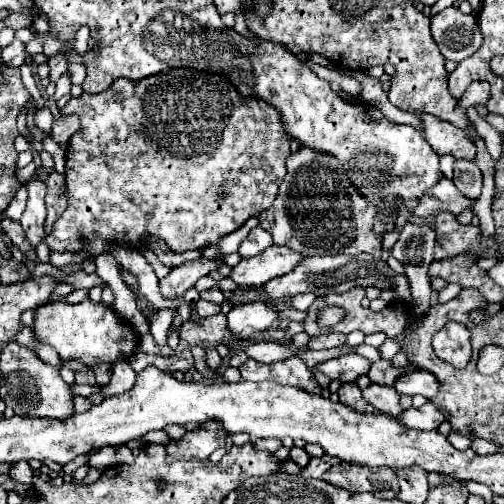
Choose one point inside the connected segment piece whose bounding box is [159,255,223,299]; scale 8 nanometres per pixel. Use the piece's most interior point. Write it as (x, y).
(181, 278)

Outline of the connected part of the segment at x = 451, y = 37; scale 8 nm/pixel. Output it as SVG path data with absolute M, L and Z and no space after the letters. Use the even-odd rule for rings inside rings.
M447 7L431 17L431 35L445 59L463 61L481 45L483 35L475 15L465 15L457 7Z

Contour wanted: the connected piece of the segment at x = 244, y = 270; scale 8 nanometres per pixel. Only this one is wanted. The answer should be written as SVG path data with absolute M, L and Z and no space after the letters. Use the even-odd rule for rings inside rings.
M271 245L269 249L265 249L255 257L241 259L241 263L231 273L231 279L239 285L263 285L295 269L295 265L299 265L303 259L305 255L299 255L299 251Z

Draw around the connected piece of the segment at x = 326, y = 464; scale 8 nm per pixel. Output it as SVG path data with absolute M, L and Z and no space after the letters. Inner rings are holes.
M323 455L323 457L311 457L309 465L303 469L301 477L305 479L321 479L321 475L333 467L333 457L331 455Z

